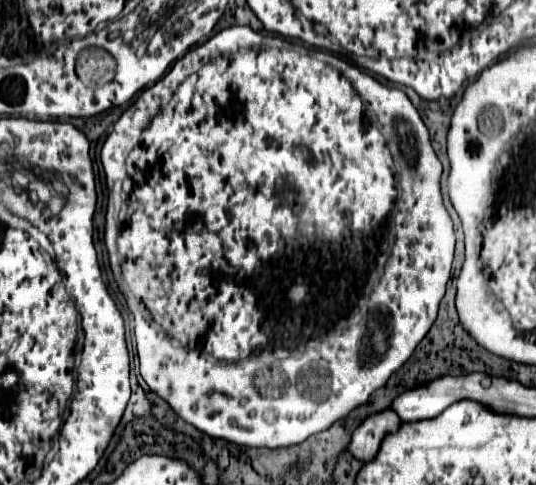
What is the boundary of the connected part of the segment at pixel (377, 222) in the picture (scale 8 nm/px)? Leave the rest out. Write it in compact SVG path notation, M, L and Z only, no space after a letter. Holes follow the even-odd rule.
M250 27L224 29L218 35L214 35L212 39L208 39L206 43L198 45L196 49L190 49L182 59L178 59L174 63L174 67L170 69L170 73L164 79L160 79L154 87L144 89L138 95L138 99L114 123L114 129L112 129L112 133L108 135L108 139L106 139L102 147L102 165L104 166L108 187L104 241L115 281L125 297L126 303L128 303L128 309L134 315L134 335L136 335L136 351L138 351L138 357L140 357L140 375L148 383L150 391L160 395L180 419L184 419L186 423L194 425L204 435L210 435L214 439L224 439L224 441L236 443L236 445L246 445L246 447L278 449L278 447L298 445L298 443L306 441L310 435L326 431L332 423L336 423L338 419L346 417L358 405L366 403L368 397L376 389L384 387L388 383L390 375L394 371L398 371L408 361L408 357L412 355L416 345L424 339L424 335L432 327L432 323L434 323L434 319L438 315L438 305L440 305L440 301L444 297L444 291L446 291L446 283L450 279L450 267L452 267L452 257L454 257L452 219L450 219L448 211L442 205L442 193L440 193L442 163L438 161L438 157L436 157L436 153L432 149L426 125L422 123L416 107L410 103L406 93L396 89L396 87L388 87L388 85L380 83L372 75L364 73L362 69L358 69L358 67L354 67L354 65L346 63L344 59L338 59L338 57L334 57L330 53L324 55L324 53L312 51L312 49L304 49L304 51L308 51L308 53L298 53L296 49L292 49L292 41L288 41L288 39L282 39L282 37L276 37L276 35L260 35L260 33L252 31ZM116 183L122 183L122 187L120 187L122 203L120 204L116 204L111 196L112 187ZM396 241L400 241L400 255L394 255L394 251L398 251L398 249L394 249ZM388 259L392 261L392 269L386 271L386 285L384 285L386 289L384 289L382 287L382 275L384 275L384 267L386 267ZM290 333L302 333L302 341L298 341L298 345L290 345ZM276 373L282 375L280 385L268 385L268 381L272 381L272 377Z

